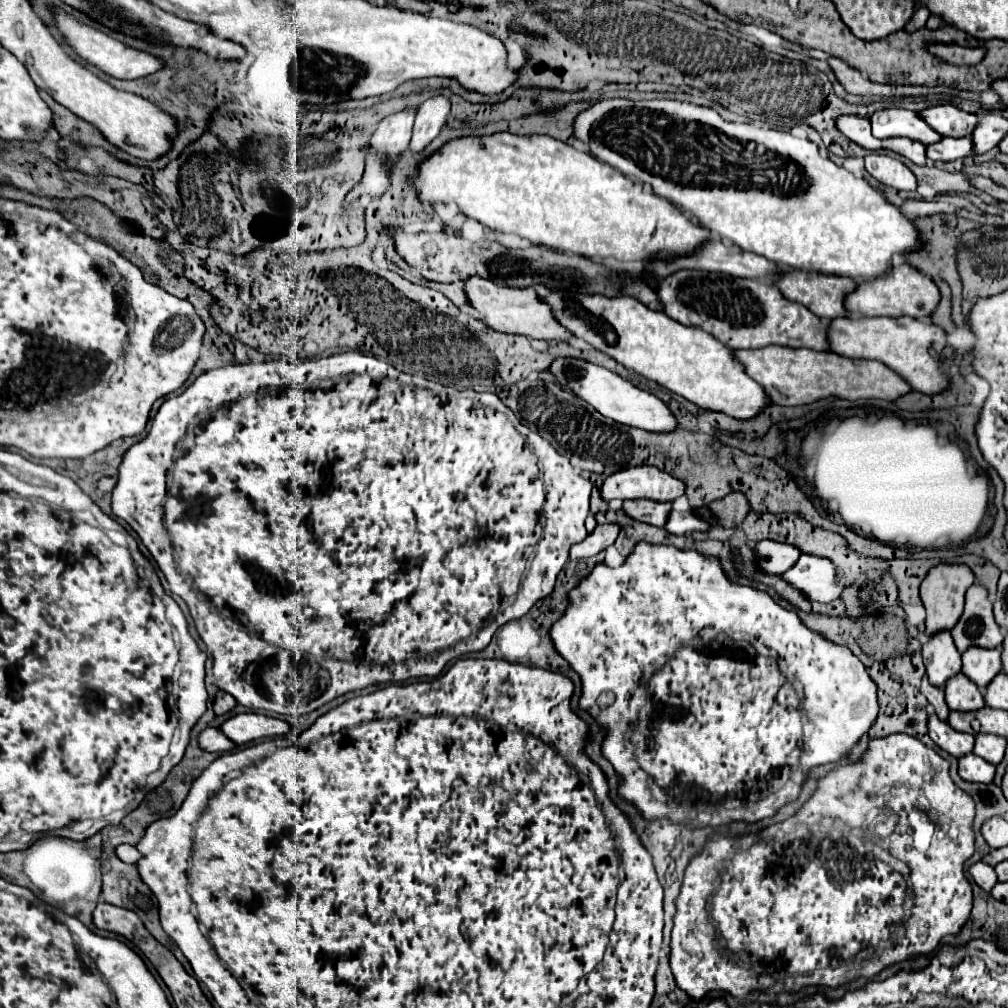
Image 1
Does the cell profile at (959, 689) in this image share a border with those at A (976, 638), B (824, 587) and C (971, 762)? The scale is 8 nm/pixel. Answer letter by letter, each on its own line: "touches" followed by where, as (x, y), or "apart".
A: apart
B: apart
C: apart

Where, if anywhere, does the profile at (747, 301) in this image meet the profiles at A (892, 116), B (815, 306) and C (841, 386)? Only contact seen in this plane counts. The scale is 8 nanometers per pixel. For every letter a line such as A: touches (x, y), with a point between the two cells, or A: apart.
A: apart
B: touches (797, 302)
C: touches (782, 345)

